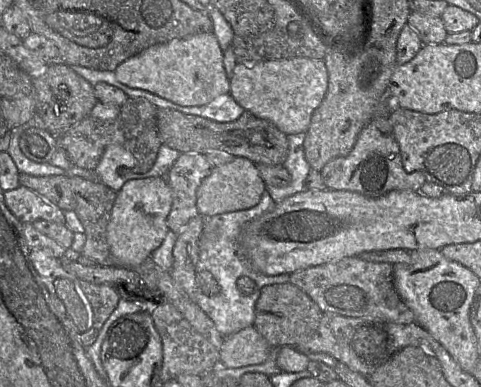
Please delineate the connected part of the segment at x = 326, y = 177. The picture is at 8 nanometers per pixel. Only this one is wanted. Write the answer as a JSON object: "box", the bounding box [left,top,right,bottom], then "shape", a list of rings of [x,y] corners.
{"box":[320,113,426,198],"shape":[[[378,113],[365,125],[359,133],[352,150],[346,156],[329,161],[320,172],[327,189],[353,191],[371,198],[381,197],[393,190],[420,191],[421,186],[426,182],[422,172],[408,173],[404,170],[392,125],[388,114],[384,113]]]}

